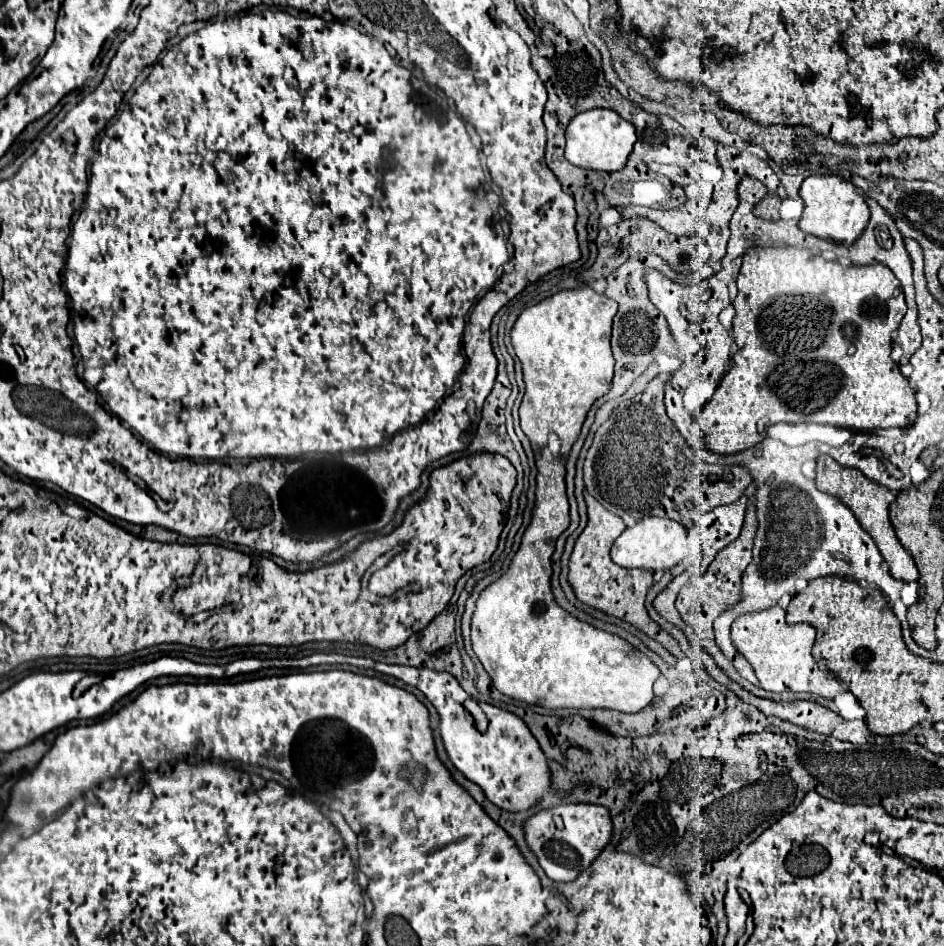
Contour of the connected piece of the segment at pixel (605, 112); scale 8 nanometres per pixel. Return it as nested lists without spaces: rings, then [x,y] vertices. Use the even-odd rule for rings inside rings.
[[[594,108],[594,110],[580,112],[570,120],[566,128],[566,158],[568,162],[580,168],[614,172],[624,168],[634,142],[636,142],[636,130],[630,122],[620,118],[614,110]]]

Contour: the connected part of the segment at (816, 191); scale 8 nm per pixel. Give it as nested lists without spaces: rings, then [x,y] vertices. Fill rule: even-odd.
[[[808,176],[800,186],[800,198],[804,200],[804,214],[798,228],[816,238],[824,238],[838,244],[852,244],[864,232],[870,210],[862,196],[854,192],[854,184],[840,176]]]

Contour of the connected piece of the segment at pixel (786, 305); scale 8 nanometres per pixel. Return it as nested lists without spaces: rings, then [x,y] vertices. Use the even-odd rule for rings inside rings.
[[[752,248],[748,254],[742,258],[742,268],[736,276],[736,286],[738,294],[732,302],[736,314],[732,322],[732,334],[736,342],[736,352],[734,352],[734,366],[724,374],[720,386],[716,388],[714,396],[710,402],[696,414],[696,422],[700,430],[704,432],[704,444],[708,450],[718,452],[718,454],[736,454],[742,450],[748,450],[756,446],[758,442],[764,440],[764,432],[758,430],[758,420],[768,420],[768,424],[778,424],[778,422],[818,422],[818,424],[830,424],[830,426],[840,426],[848,428],[854,432],[872,432],[874,428],[908,428],[916,420],[916,396],[914,390],[910,388],[908,380],[900,374],[898,364],[890,358],[892,352],[892,334],[898,330],[898,324],[902,322],[906,314],[906,302],[904,294],[900,288],[898,278],[892,274],[892,270],[884,264],[870,264],[870,266],[840,266],[836,260],[828,262],[820,254],[812,254],[806,248]]]

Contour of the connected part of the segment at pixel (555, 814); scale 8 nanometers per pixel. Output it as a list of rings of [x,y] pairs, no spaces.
[[[562,804],[550,810],[542,810],[524,826],[526,842],[538,856],[546,876],[556,882],[572,882],[584,872],[596,856],[608,846],[612,838],[612,820],[608,808],[598,804]]]

